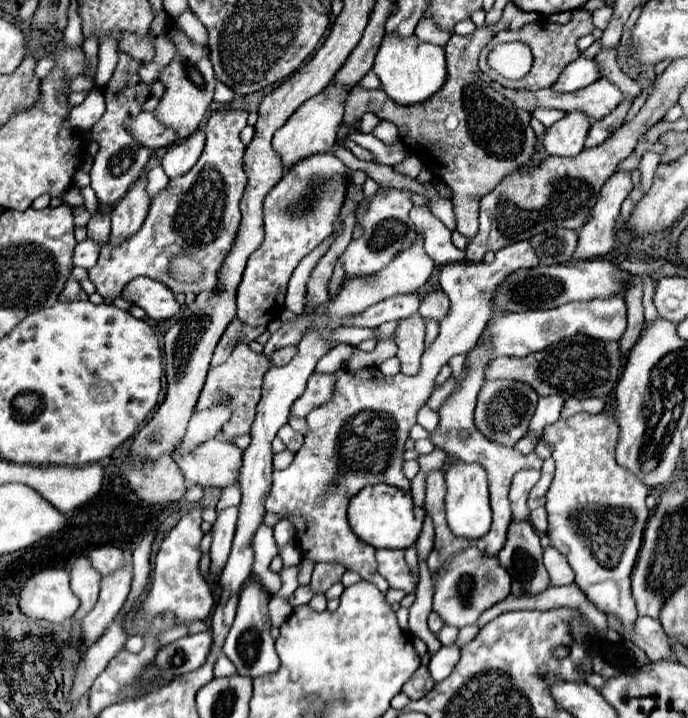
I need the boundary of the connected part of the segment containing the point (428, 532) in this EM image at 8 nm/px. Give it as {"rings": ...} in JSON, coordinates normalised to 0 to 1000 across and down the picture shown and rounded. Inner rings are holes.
{"rings":[[[621,719],[621,721],[618,721],[618,730],[615,730],[615,741],[612,741],[612,747],[609,747],[606,758],[603,758],[603,763],[606,763],[606,777],[609,777],[609,780],[621,780],[621,774],[624,774],[626,766],[629,766],[629,752],[632,752],[629,724],[626,724],[626,719]]]}

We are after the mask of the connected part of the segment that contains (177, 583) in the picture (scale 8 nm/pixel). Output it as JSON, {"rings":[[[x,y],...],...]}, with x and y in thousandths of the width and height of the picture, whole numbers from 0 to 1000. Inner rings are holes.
{"rings":[[[292,705],[278,708],[260,730],[243,744],[243,749],[234,755],[234,763],[225,777],[225,797],[219,799],[219,816],[217,816],[217,830],[208,838],[208,847],[202,852],[202,861],[196,866],[199,883],[208,883],[217,864],[237,855],[237,852],[254,852],[257,866],[283,866],[283,864],[298,864],[307,850],[310,850],[310,822],[307,816],[292,805],[289,799],[289,780],[292,780],[292,766],[289,755],[295,749],[292,738]]]}

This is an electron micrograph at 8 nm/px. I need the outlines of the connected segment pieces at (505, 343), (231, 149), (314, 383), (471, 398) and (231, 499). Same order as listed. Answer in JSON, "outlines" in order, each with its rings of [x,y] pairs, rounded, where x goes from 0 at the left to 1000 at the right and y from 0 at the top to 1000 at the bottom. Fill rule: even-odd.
{"outlines":[[[[903,412],[856,421],[827,421],[804,432],[769,432],[751,437],[719,437],[711,448],[714,479],[719,496],[751,496],[760,499],[769,490],[783,490],[818,471],[850,465],[868,474],[900,474],[911,457],[908,418]]],[[[324,150],[307,156],[298,184],[301,198],[292,220],[278,234],[275,242],[260,245],[257,251],[246,251],[240,265],[234,265],[217,290],[217,298],[188,334],[164,343],[150,340],[144,365],[129,376],[129,390],[141,398],[141,407],[150,415],[173,415],[182,398],[202,384],[214,384],[219,390],[237,393],[254,409],[257,407],[295,407],[315,404],[321,370],[336,351],[344,320],[350,312],[347,279],[359,259],[359,245],[353,240],[353,212],[356,201],[347,195],[347,184],[359,175],[359,153]],[[263,351],[278,351],[298,368],[298,384],[286,396],[269,396],[251,390],[243,382],[243,365]]],[[[455,521],[446,532],[440,552],[435,552],[426,565],[423,577],[432,582],[443,582],[455,568],[481,557],[487,546],[487,524],[484,521]]],[[[693,479],[679,499],[679,513],[670,521],[670,532],[667,538],[653,549],[653,554],[644,560],[641,571],[638,571],[638,593],[629,602],[626,613],[635,624],[647,627],[650,632],[656,632],[661,641],[673,641],[673,643],[693,643],[705,652],[708,657],[708,669],[711,669],[711,685],[714,685],[714,708],[717,708],[717,733],[714,738],[696,749],[690,755],[690,760],[711,772],[711,774],[722,774],[725,766],[734,758],[734,747],[737,747],[737,735],[743,730],[743,705],[740,705],[740,674],[743,666],[766,652],[766,649],[786,649],[786,641],[778,632],[757,632],[749,624],[734,624],[731,618],[717,618],[717,613],[705,613],[705,607],[699,607],[699,602],[693,602],[693,593],[688,591],[688,574],[690,574],[690,563],[693,563],[693,549],[699,543],[699,538],[705,535],[705,513],[711,510],[711,504],[717,501],[717,496],[705,496],[705,490],[711,490],[711,485],[702,485],[705,479]]],[[[339,671],[333,680],[327,680],[327,682],[324,682],[324,688],[321,688],[321,696],[318,696],[318,702],[315,702],[315,710],[324,710],[324,708],[330,708],[333,702],[344,702],[344,705],[347,705],[347,699],[350,699],[347,671]]]]}

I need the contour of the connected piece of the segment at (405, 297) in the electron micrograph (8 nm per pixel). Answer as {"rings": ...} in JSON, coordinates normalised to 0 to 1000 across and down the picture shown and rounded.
{"rings":[[[606,407],[594,409],[577,409],[568,415],[560,415],[539,429],[533,429],[525,440],[513,440],[501,446],[501,454],[533,454],[533,457],[548,457],[557,448],[568,446],[586,446],[592,440],[600,440],[612,423],[612,412]]]}

